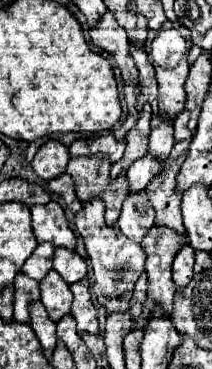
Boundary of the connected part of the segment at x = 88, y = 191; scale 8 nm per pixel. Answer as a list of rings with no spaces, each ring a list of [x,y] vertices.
[[[97,154],[71,158],[67,172],[75,182],[77,198],[81,198],[81,202],[87,202],[91,198],[103,200],[107,206],[105,222],[115,224],[121,212],[121,204],[129,196],[129,184],[125,174],[121,174],[117,180],[111,180],[109,168],[111,168],[109,158]]]

